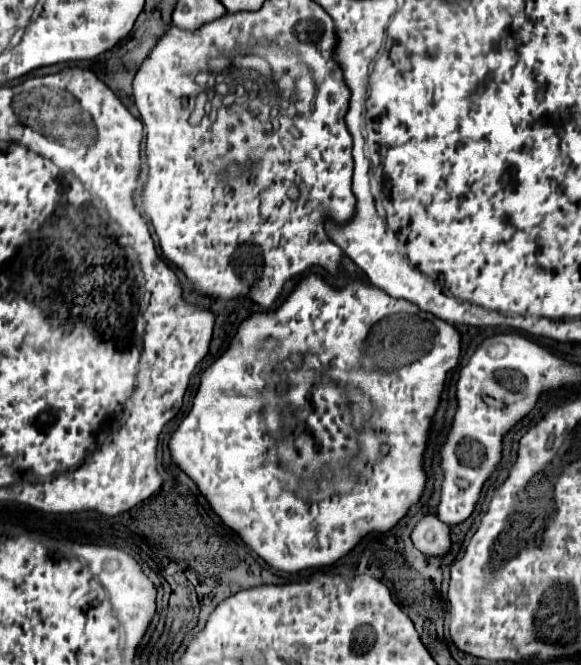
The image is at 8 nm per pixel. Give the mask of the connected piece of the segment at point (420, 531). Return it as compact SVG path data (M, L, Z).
M429 514L425 516L413 530L411 540L417 550L421 550L427 556L441 558L451 550L451 536L449 526L441 522L437 516Z

